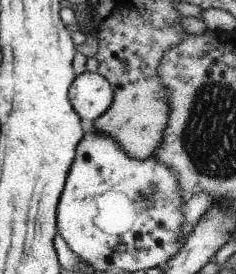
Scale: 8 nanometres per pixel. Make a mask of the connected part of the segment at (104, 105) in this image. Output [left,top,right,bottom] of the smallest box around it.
[70,72,114,121]

